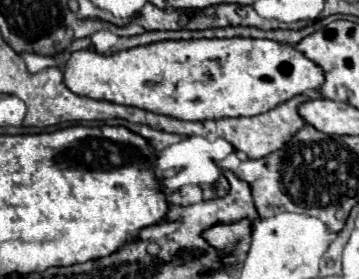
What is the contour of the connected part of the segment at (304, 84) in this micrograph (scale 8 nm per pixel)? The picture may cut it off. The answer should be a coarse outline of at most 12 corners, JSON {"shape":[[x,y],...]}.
{"shape":[[292,44],[78,50],[78,96],[178,120],[256,116],[324,82]]}

